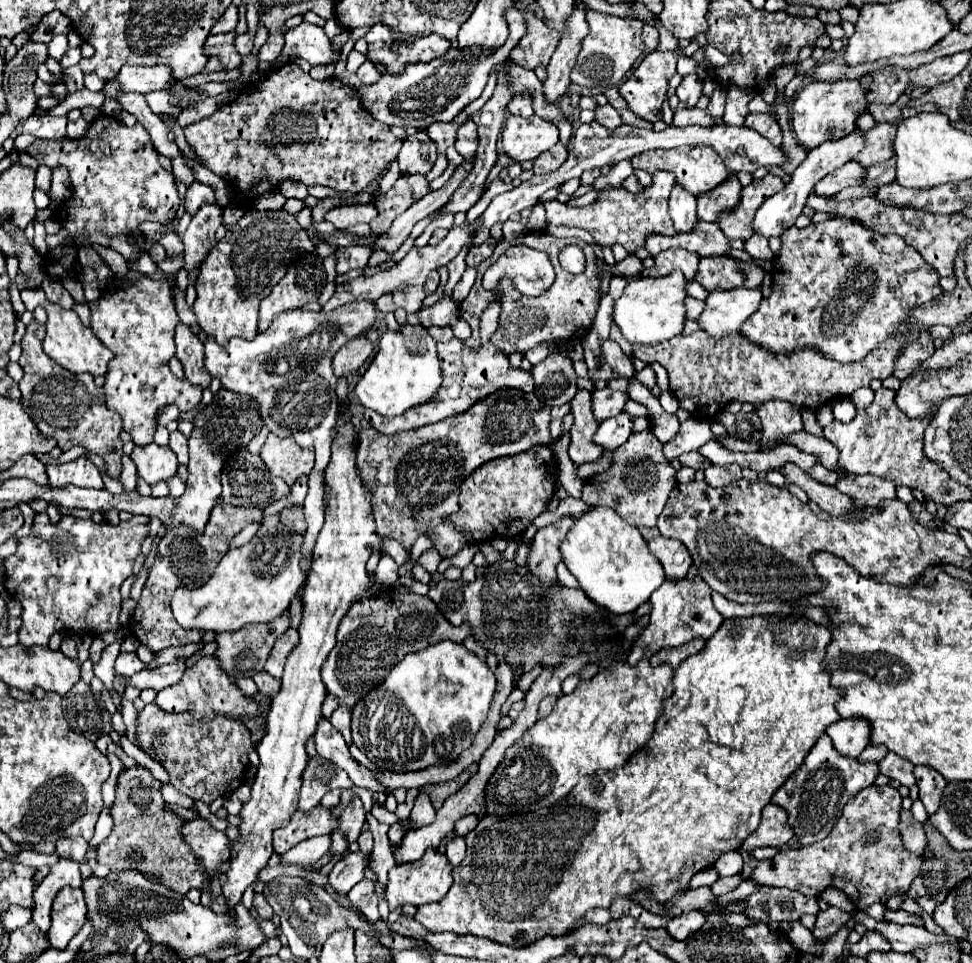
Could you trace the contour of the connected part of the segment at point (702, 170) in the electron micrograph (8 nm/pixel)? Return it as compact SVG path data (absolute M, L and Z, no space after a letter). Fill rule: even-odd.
M683 145L683 147L675 147L675 149L651 149L651 151L645 151L645 153L639 153L637 157L633 157L631 163L635 169L645 169L651 175L657 171L675 173L677 181L693 195L707 193L707 191L715 189L717 185L721 185L721 181L727 181L731 177L731 173L725 169L721 157L709 145L695 145L695 147Z

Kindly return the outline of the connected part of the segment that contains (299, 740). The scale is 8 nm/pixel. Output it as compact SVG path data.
M345 421L331 445L331 461L325 471L327 483L327 509L325 525L319 531L317 545L313 549L313 567L303 589L303 617L299 623L299 643L285 663L281 677L281 689L271 699L267 715L267 733L257 745L259 767L251 785L251 797L243 803L239 817L239 839L233 841L233 851L227 869L227 881L221 891L227 897L229 915L235 917L233 907L241 901L243 891L257 881L257 873L267 865L273 855L271 835L275 829L289 823L297 809L301 773L307 763L305 741L315 733L321 719L321 703L325 699L325 685L321 681L321 665L335 645L337 625L349 611L357 595L371 587L391 587L397 575L385 575L385 565L377 567L375 579L369 579L365 563L371 553L381 551L383 539L375 535L375 521L371 515L373 491L365 487L355 465L355 429L351 421Z

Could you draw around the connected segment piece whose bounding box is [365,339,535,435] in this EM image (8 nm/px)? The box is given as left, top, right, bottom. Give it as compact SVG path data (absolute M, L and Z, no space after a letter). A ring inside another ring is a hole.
M451 339L449 343L439 343L439 359L441 359L441 369L443 369L443 385L439 389L437 399L433 399L427 405L419 405L417 409L409 409L409 413L403 413L401 417L381 417L379 413L373 413L371 409L365 411L365 419L381 433L385 435L393 435L399 431L409 431L409 429L417 429L429 423L437 423L441 419L453 417L457 413L465 413L465 409L473 407L473 403L477 403L481 397L487 397L489 393L495 393L497 389L521 389L525 393L533 391L533 377L529 371L523 369L513 369L507 365L507 357L505 353L501 353L501 349L497 349L493 343L475 349L465 347L459 339Z

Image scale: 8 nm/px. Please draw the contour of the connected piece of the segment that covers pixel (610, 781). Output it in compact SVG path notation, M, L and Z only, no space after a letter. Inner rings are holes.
M755 615L741 619L725 619L721 629L713 633L707 641L705 649L689 661L683 661L675 669L675 693L669 701L665 701L665 713L657 719L655 733L651 741L641 749L635 757L627 761L625 767L613 771L595 771L591 775L581 777L579 785L575 785L567 797L557 801L557 805L539 809L535 813L517 815L517 817L481 817L477 827L465 835L467 855L465 859L453 867L453 885L449 893L429 905L419 905L415 913L415 921L427 927L431 933L453 931L453 933L471 933L477 937L487 937L491 941L509 945L509 947L525 947L545 935L563 935L577 919L581 919L589 909L609 907L611 901L619 895L631 897L639 889L649 889L659 903L669 901L677 891L689 889L689 881L695 873L711 867L723 853L737 851L745 837L753 833L759 825L763 807L771 801L773 793L787 781L787 777L797 771L803 763L809 749L817 743L817 739L825 733L825 729L839 721L841 715L835 709L841 693L833 689L829 681L829 673L821 669L821 661L825 661L825 645L829 643L829 629L809 621L807 617L797 615Z

